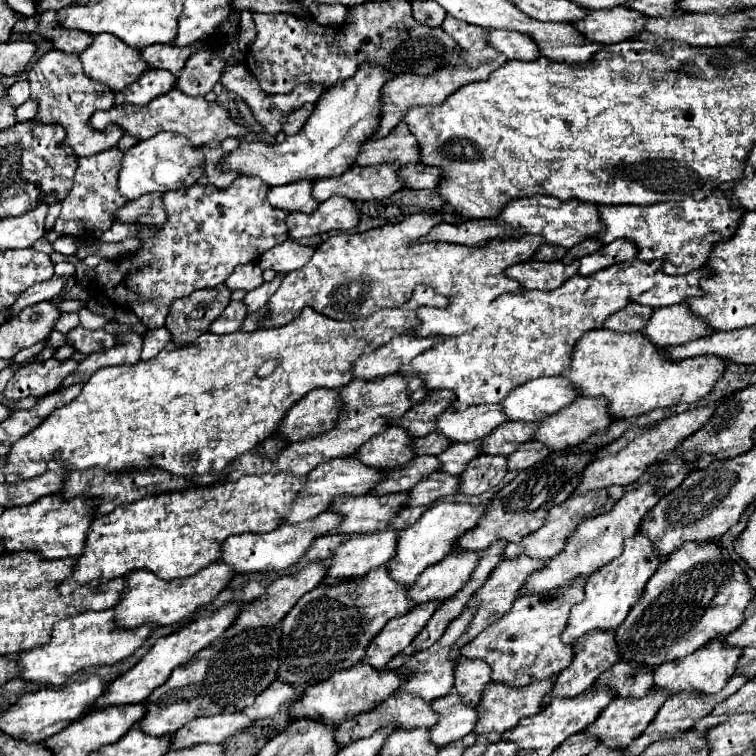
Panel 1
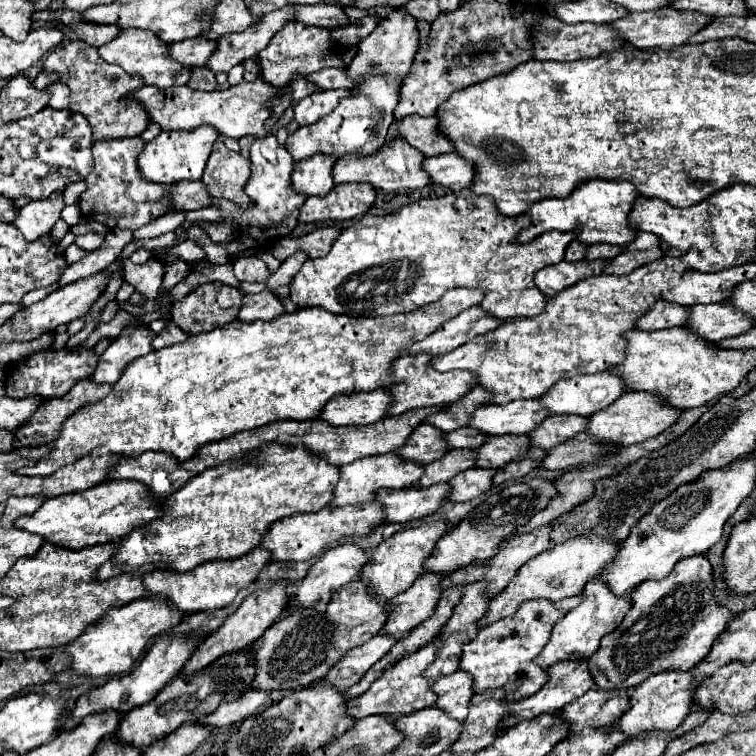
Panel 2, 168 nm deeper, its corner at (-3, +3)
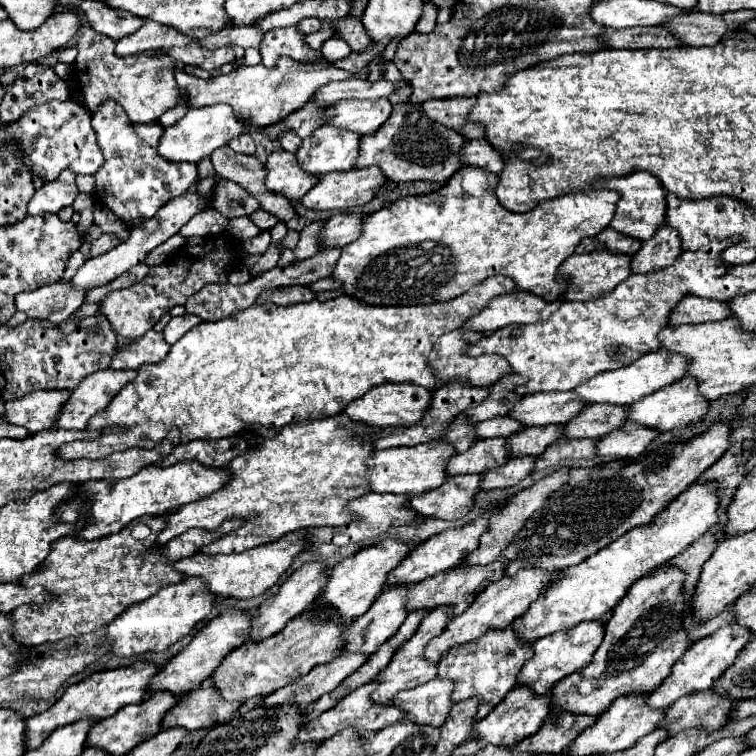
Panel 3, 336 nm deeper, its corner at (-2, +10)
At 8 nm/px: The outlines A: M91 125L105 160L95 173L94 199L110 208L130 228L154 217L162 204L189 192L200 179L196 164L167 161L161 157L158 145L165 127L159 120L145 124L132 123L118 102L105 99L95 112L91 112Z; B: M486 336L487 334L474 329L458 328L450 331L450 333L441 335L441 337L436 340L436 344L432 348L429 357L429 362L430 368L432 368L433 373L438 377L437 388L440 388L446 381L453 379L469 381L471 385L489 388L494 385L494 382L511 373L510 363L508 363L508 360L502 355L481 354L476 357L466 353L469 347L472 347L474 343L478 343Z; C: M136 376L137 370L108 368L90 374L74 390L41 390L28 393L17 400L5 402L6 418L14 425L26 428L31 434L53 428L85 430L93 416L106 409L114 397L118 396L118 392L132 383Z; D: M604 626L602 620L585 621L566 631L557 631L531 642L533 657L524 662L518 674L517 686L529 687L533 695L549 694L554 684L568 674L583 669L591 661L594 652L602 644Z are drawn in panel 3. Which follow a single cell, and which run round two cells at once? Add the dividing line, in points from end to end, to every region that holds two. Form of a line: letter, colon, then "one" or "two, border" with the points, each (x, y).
A: one
B: one
C: two, border (72, 390), (54, 424), (55, 427)
D: one

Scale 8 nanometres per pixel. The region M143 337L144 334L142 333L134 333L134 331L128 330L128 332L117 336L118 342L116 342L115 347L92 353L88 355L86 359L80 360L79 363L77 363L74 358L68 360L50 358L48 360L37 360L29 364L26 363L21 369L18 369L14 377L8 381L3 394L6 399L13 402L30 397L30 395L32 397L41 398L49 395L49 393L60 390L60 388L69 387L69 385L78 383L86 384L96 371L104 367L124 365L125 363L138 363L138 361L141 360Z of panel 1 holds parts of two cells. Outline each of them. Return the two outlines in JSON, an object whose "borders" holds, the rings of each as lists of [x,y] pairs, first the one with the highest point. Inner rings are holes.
{"borders":[[[[129,330],[118,335],[118,342],[116,342],[115,347],[92,353],[86,359],[80,360],[76,372],[64,379],[61,388],[78,383],[86,384],[96,371],[104,367],[138,363],[141,360],[143,337],[144,334]]],[[[50,358],[26,363],[8,381],[3,394],[6,399],[13,402],[30,395],[37,398],[44,397],[60,390],[61,383],[68,375],[76,372],[77,367],[78,363],[74,358],[68,360]]]]}

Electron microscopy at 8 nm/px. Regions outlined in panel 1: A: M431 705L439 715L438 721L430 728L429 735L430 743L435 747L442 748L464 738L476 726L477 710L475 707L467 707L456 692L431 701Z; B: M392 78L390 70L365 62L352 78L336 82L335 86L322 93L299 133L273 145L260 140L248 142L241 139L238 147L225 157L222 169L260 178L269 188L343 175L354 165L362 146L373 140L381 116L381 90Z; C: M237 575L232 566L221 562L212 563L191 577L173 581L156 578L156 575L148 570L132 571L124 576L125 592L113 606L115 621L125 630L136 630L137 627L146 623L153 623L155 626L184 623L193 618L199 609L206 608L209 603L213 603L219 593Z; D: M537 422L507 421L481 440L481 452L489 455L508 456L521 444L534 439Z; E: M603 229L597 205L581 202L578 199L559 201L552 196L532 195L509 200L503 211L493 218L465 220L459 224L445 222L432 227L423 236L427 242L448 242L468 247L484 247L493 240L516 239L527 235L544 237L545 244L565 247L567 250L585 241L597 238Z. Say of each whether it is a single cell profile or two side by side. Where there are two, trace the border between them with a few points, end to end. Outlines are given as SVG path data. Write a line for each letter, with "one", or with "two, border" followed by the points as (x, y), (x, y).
A: one
B: one
C: one
D: one
E: one

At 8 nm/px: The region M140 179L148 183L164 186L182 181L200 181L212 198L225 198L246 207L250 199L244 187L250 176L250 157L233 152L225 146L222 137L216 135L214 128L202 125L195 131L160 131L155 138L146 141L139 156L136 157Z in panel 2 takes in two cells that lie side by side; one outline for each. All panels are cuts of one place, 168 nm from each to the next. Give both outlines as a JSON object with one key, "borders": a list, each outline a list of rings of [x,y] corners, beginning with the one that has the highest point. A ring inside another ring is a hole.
{"borders":[[[[206,125],[195,128],[195,131],[160,131],[155,138],[146,141],[142,152],[136,157],[140,179],[164,186],[182,181],[201,181],[216,140],[215,129]]],[[[218,136],[200,182],[203,182],[212,198],[225,198],[246,207],[250,199],[244,187],[250,172],[250,157],[229,150],[222,137]]]]}

